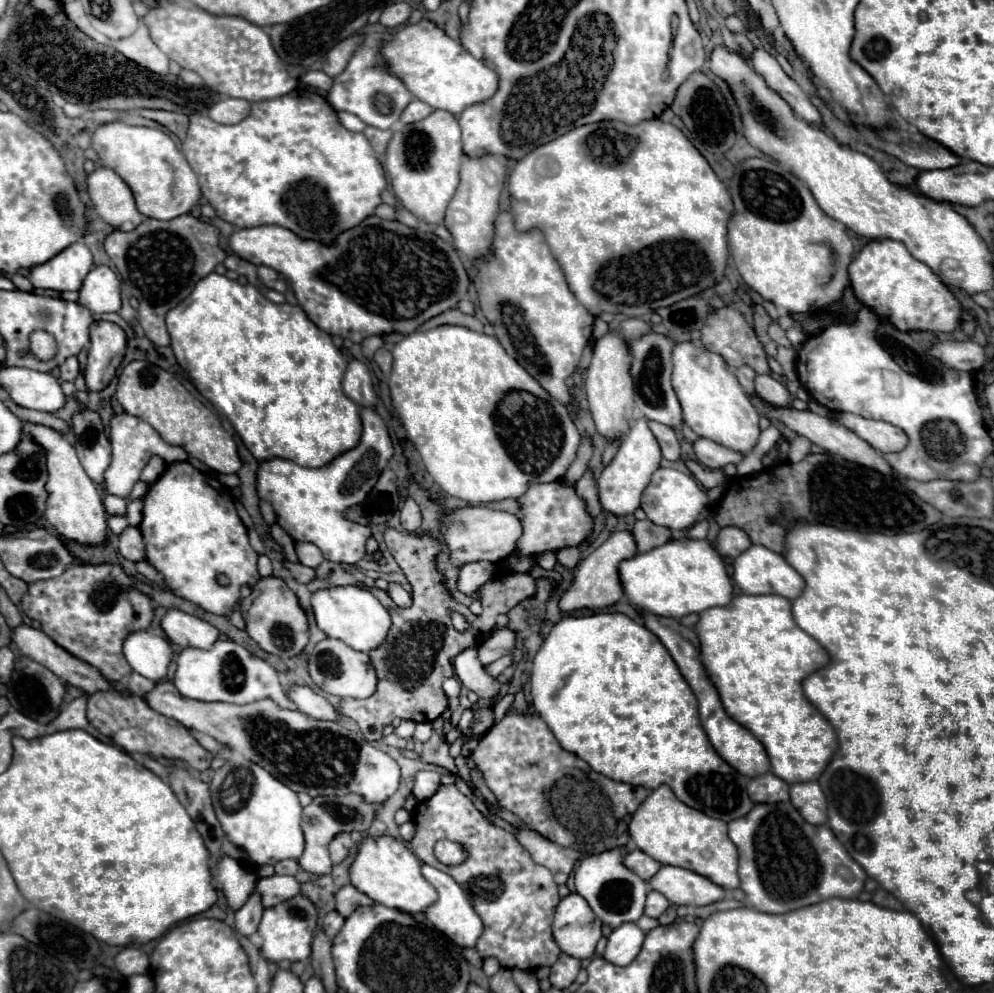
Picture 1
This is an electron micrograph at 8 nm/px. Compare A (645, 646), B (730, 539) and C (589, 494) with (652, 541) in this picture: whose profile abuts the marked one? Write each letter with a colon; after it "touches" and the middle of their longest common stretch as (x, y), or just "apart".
A: apart
B: apart
C: apart

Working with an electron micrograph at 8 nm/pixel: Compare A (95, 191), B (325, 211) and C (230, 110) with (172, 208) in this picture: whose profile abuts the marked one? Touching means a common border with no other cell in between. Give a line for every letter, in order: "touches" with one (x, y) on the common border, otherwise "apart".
A: touches (127, 185)
B: touches (191, 168)
C: apart

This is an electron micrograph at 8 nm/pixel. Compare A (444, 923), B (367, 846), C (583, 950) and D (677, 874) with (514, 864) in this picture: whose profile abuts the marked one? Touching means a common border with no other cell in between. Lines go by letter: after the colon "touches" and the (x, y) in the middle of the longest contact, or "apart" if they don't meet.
A: touches (464, 892)
B: touches (413, 853)
C: touches (552, 929)
D: apart

